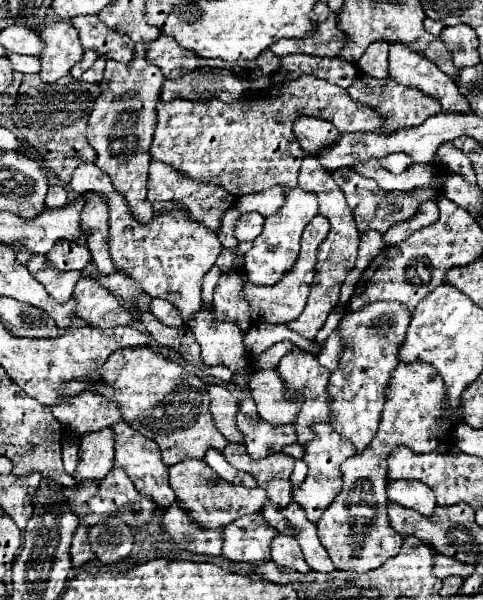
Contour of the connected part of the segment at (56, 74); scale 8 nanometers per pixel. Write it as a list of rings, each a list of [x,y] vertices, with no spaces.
[[[51,22],[41,30],[41,40],[45,42],[41,60],[41,80],[51,84],[63,76],[69,76],[69,70],[81,60],[83,46],[79,42],[77,30],[71,22]]]

